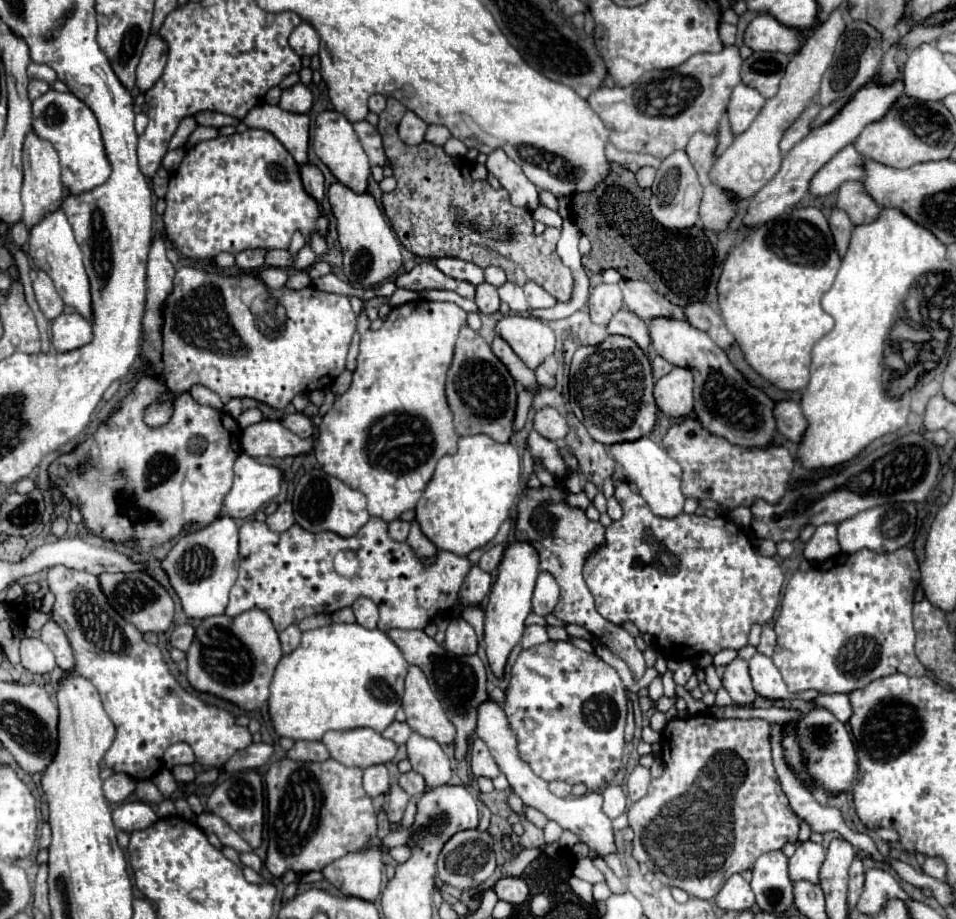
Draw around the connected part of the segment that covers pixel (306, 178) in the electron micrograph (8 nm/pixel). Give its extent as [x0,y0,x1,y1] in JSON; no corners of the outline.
[301,165,325,201]

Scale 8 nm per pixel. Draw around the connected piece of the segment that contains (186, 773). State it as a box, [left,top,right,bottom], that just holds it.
[171,765,195,783]

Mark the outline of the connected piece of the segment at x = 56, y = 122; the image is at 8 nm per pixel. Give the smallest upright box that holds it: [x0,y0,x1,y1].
[33,89,111,193]

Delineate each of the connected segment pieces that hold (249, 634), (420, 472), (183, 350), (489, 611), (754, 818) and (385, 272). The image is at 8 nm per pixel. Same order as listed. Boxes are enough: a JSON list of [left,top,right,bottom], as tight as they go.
[[187,609,281,711],[315,299,467,521],[145,267,355,429],[485,541,539,679],[629,715,799,899],[329,181,403,287]]

